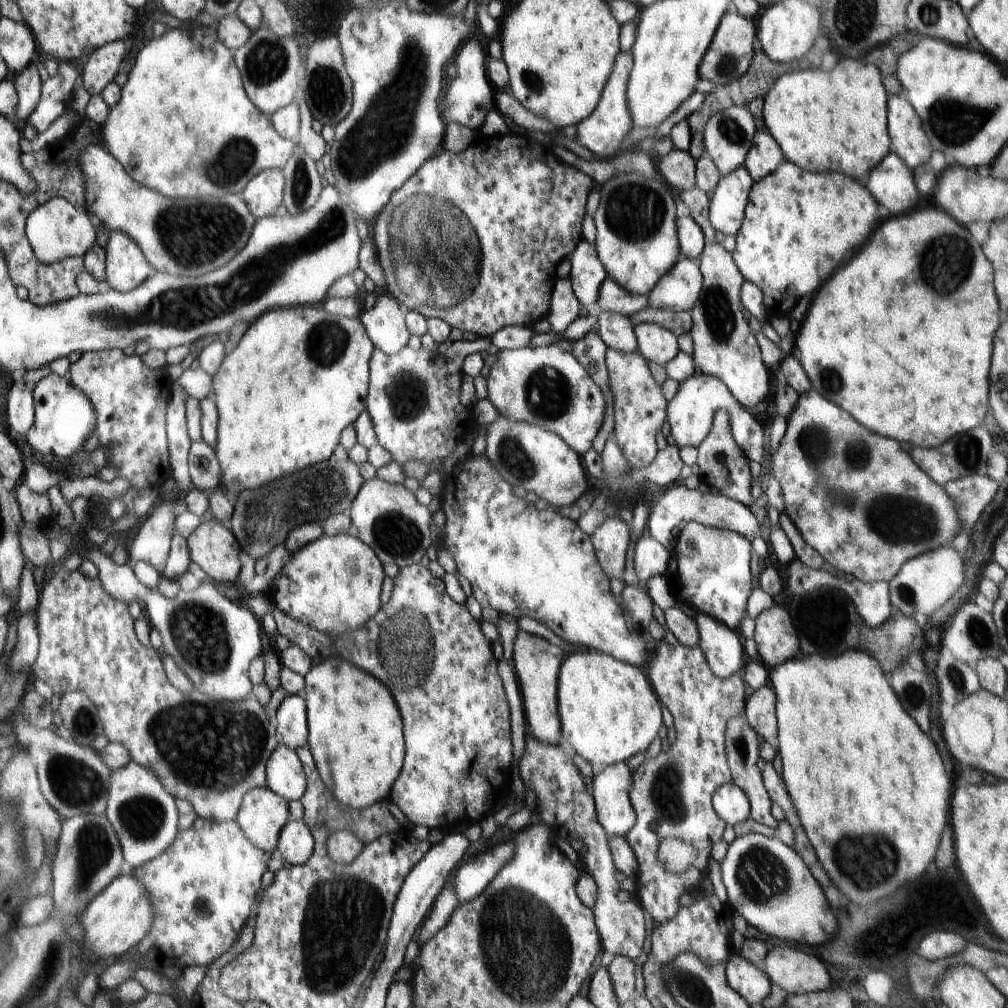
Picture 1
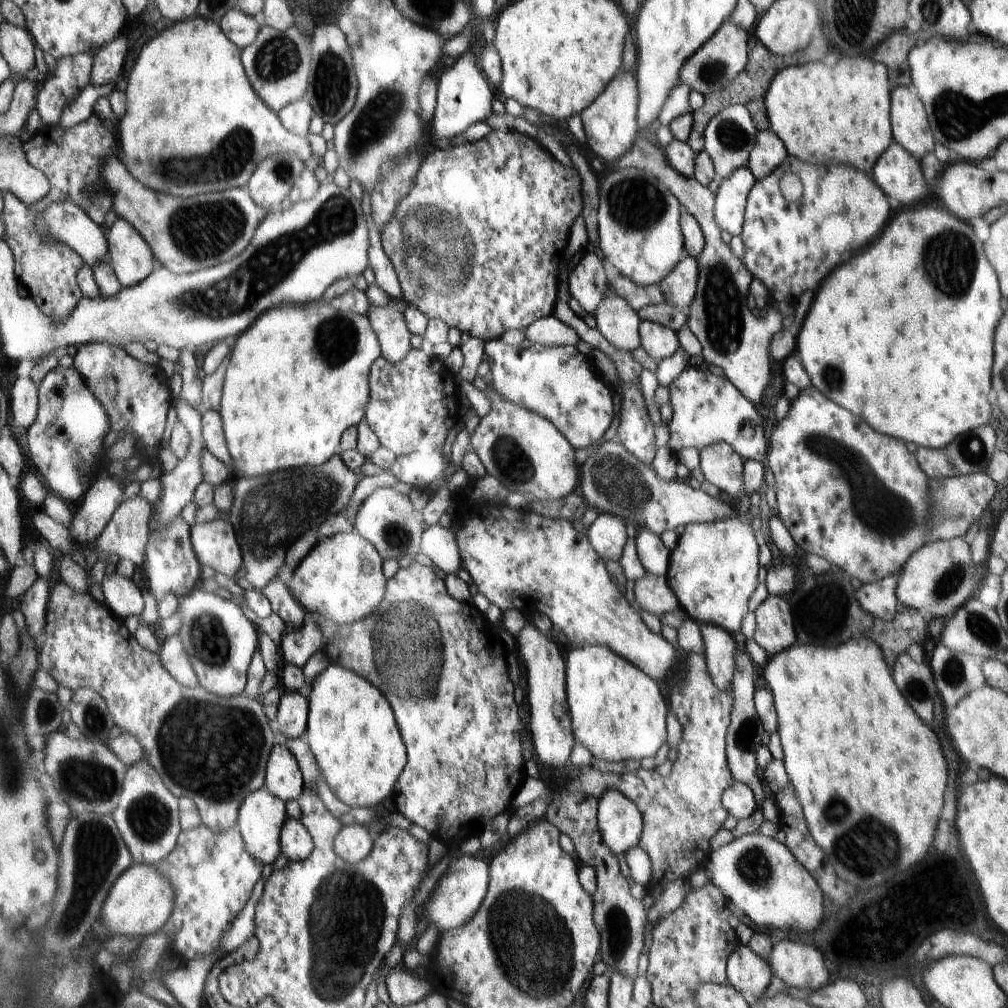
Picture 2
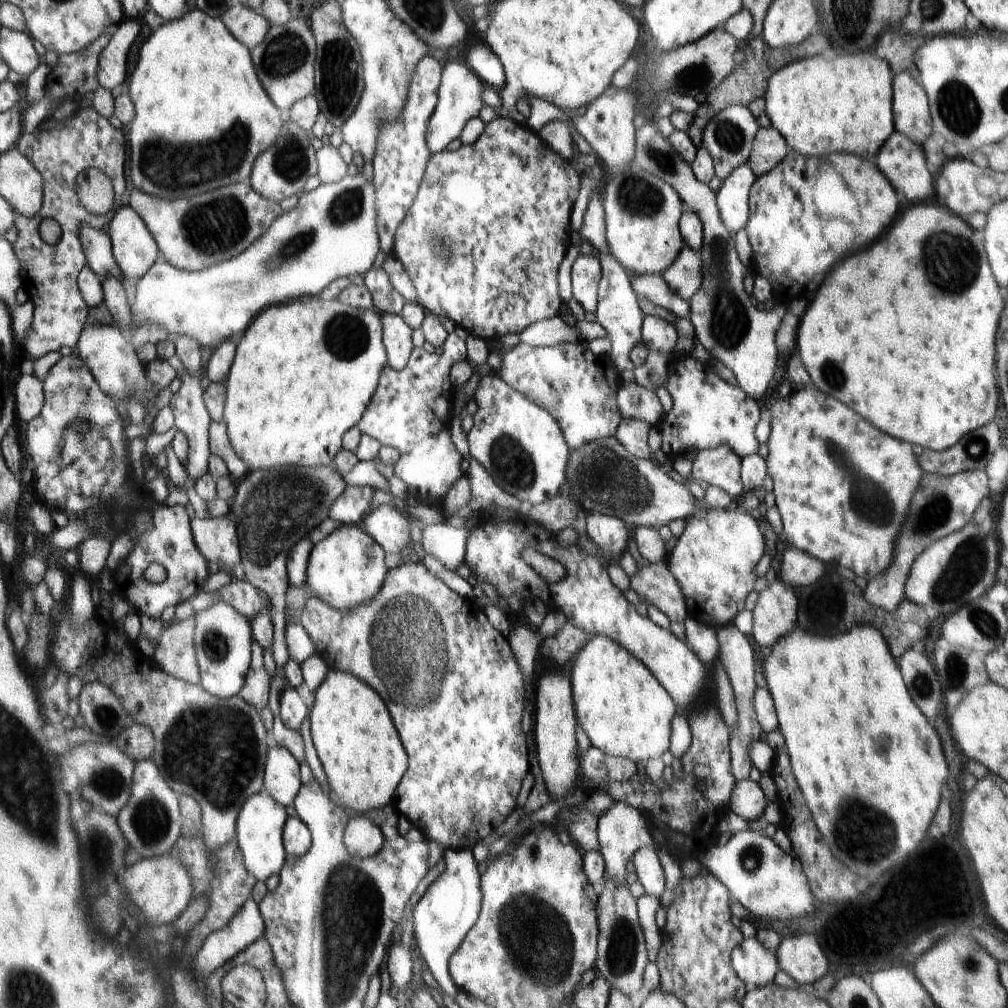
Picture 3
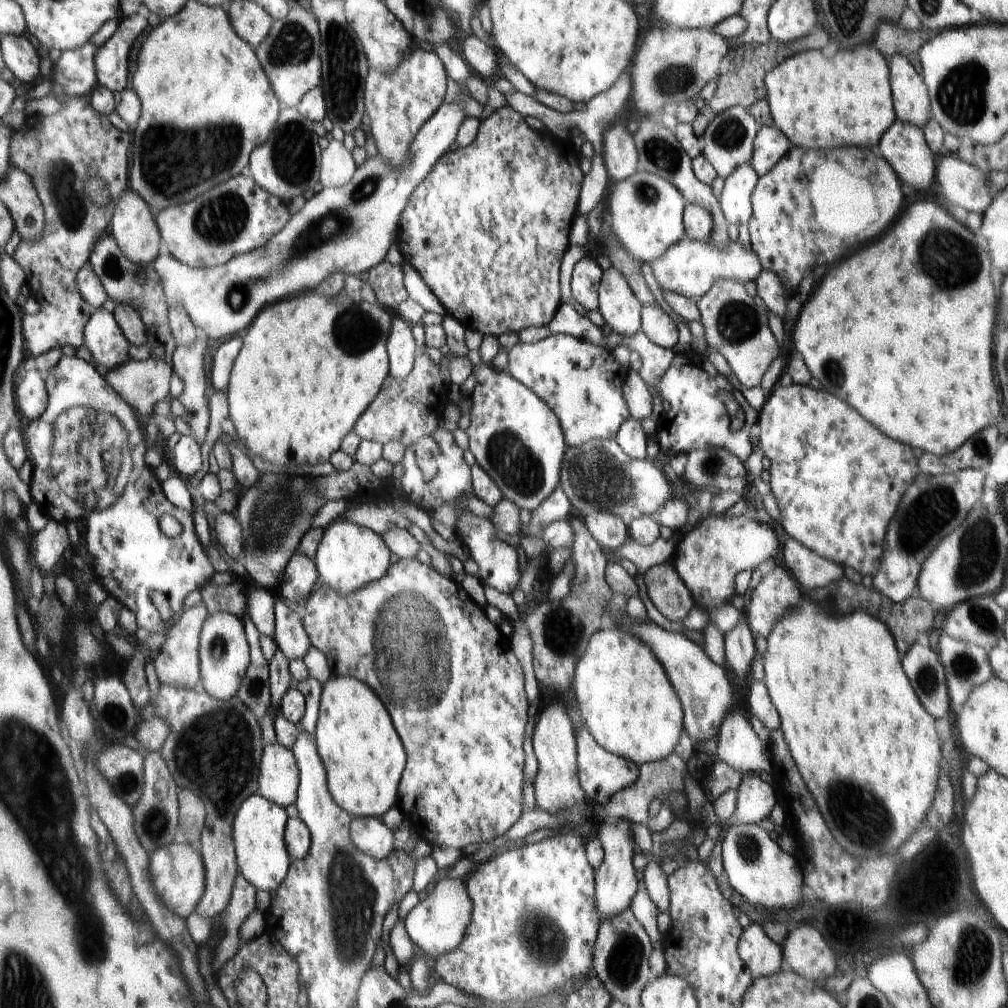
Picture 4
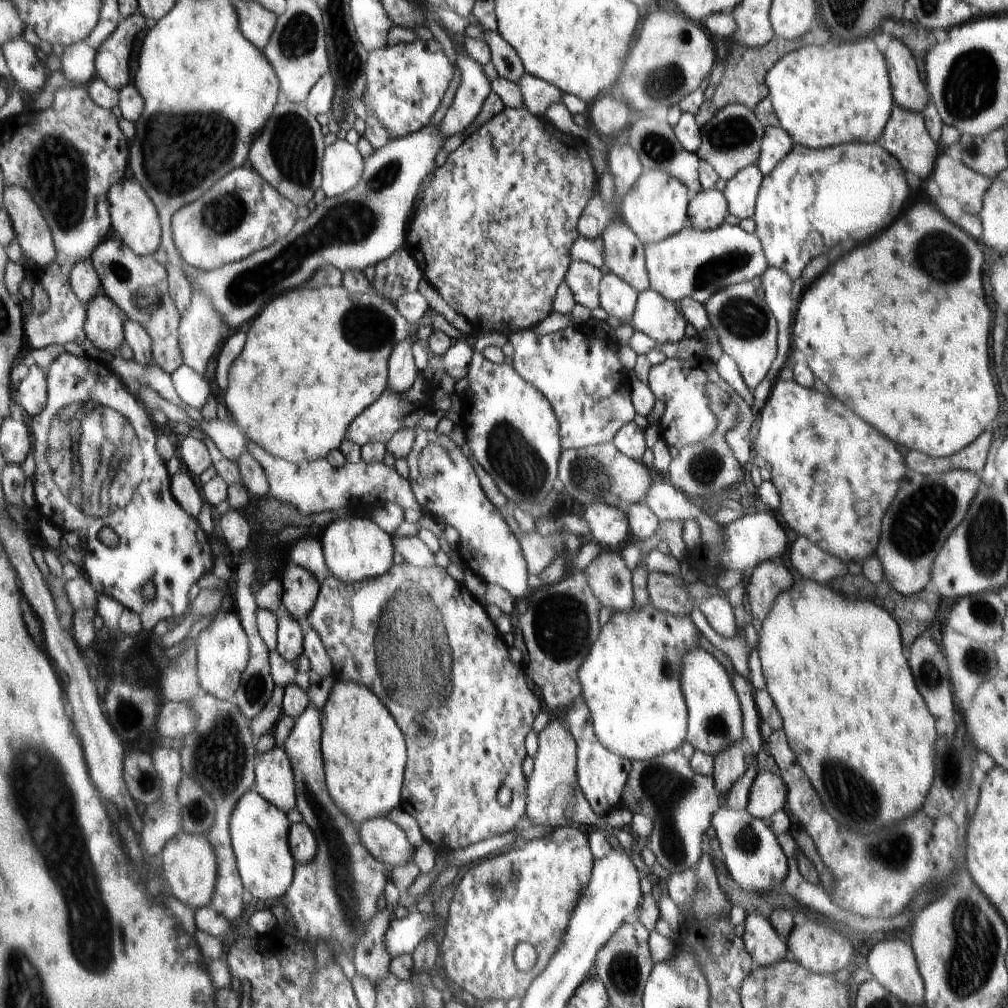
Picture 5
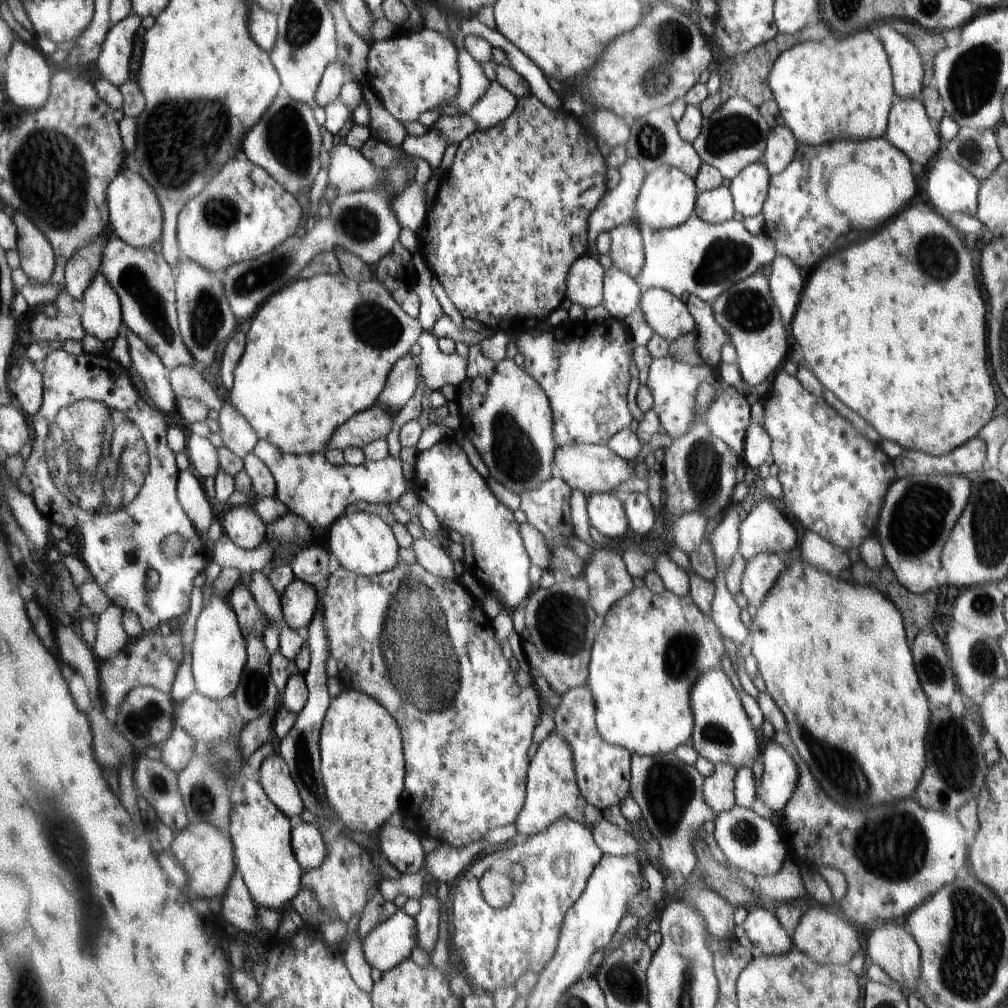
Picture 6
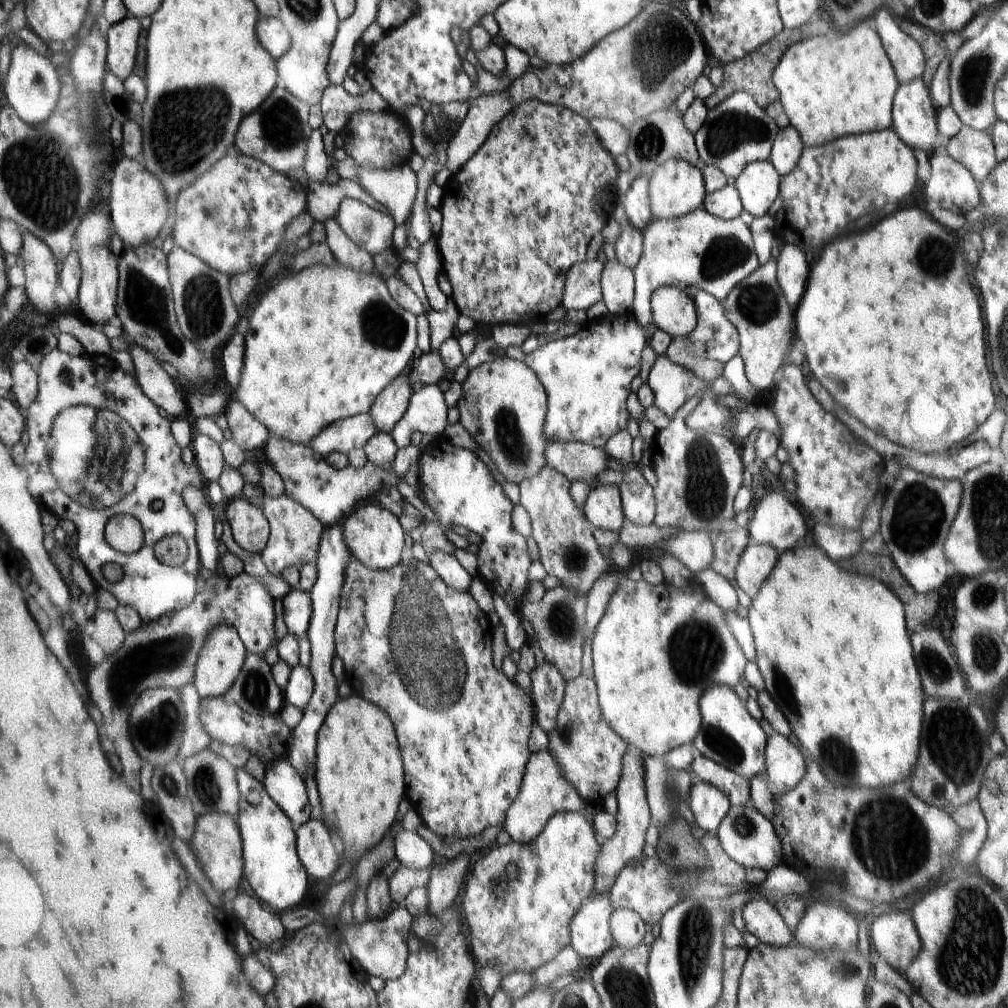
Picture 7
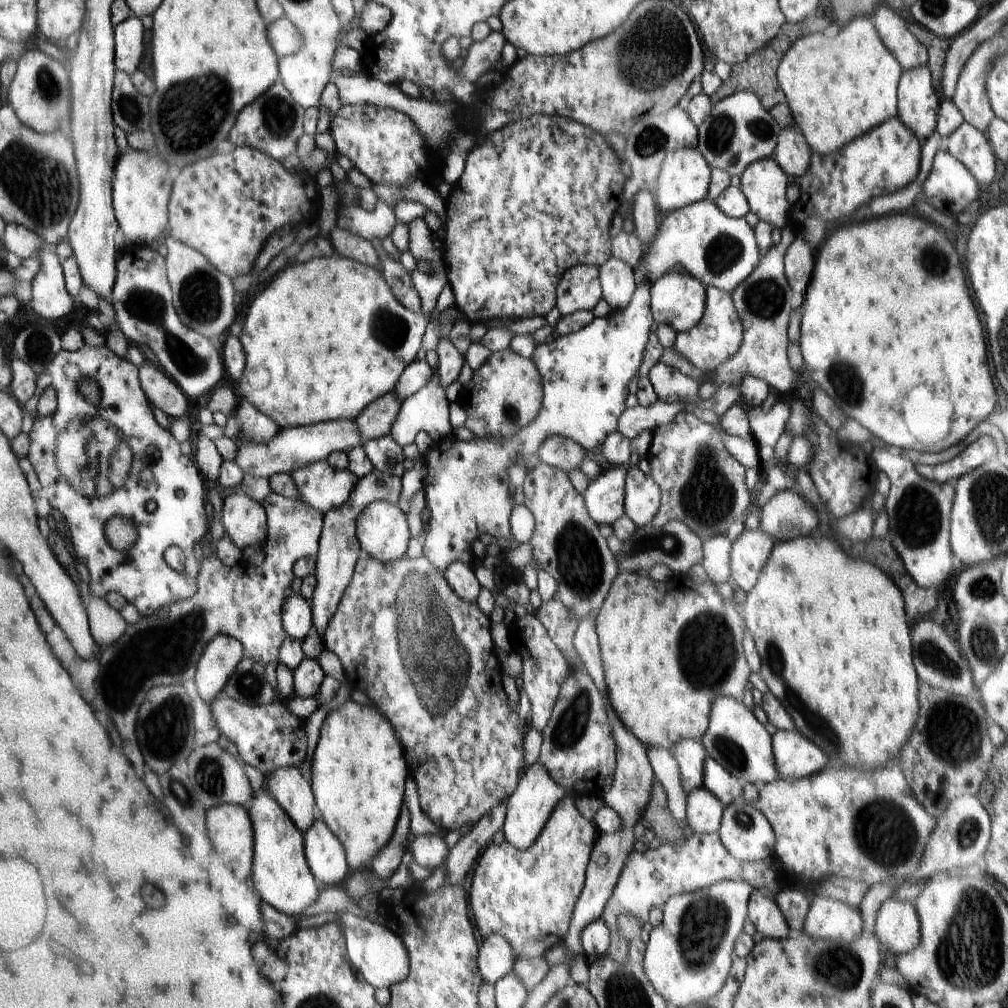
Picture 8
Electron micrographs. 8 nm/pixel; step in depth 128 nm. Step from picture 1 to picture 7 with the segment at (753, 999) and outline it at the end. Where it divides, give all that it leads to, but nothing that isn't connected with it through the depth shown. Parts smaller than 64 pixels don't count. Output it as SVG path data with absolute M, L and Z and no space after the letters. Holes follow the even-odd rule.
M756 897L746 902L742 914L746 931L754 934L761 943L771 947L787 947L796 942L796 937L773 904Z

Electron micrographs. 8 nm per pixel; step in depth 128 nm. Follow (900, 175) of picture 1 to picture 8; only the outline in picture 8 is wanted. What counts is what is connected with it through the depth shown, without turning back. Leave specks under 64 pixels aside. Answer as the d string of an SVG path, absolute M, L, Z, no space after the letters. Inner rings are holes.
M928 66L904 70L901 86L898 89L897 116L917 136L918 140L923 142L937 129L936 116L940 116L938 106L941 104L934 89L933 75Z

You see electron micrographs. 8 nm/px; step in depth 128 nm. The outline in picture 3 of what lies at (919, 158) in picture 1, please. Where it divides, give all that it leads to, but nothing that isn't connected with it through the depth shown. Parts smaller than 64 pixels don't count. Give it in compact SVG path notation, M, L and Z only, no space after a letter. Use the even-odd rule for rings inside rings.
M908 73L895 75L893 107L896 132L924 146L932 134L932 111L924 87Z

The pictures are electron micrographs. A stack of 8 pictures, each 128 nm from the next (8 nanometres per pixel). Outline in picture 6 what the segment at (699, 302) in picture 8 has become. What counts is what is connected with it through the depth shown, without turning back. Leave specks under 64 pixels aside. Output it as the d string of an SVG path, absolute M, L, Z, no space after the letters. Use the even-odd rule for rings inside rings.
M654 287L646 289L641 292L639 306L653 332L669 342L696 329L689 307L670 291Z

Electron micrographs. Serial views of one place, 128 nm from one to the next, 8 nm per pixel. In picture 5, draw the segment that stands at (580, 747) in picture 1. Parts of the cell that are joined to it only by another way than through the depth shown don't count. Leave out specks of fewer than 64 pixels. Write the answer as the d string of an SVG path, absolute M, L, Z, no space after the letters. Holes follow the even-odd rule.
M651 602L628 613L616 612L600 627L598 638L578 671L580 700L589 707L597 738L614 754L631 761L648 761L680 750L688 740L689 711L681 687L681 658L686 649L700 646L698 634L689 615L675 617L658 610Z

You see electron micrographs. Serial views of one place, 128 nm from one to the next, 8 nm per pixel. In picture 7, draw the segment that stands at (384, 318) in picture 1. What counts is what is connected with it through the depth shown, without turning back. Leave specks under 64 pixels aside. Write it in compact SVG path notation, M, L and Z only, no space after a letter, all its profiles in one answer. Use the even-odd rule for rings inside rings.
M401 374L377 397L369 413L378 432L391 432L394 425L404 416L412 393L409 378Z

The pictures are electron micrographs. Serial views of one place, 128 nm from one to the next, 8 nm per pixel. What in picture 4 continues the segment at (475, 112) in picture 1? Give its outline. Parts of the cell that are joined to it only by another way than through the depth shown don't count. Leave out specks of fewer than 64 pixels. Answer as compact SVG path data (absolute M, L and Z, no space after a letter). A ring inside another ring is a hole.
M447 44L434 45L430 48L434 50L438 58L441 58L450 78L454 82L462 84L463 89L452 102L442 101L437 112L425 122L424 127L418 132L410 150L411 164L405 169L394 167L378 154L370 160L367 159L356 169L352 178L344 186L340 188L323 187L322 190L314 193L312 198L306 200L304 206L294 214L294 218L289 218L290 226L286 226L286 230L282 230L282 234L278 234L278 238L274 238L274 242L270 242L270 246L260 246L258 250L235 256L224 265L203 269L191 267L180 262L174 256L169 244L164 241L161 256L158 257L155 265L170 308L185 306L192 320L197 324L198 330L212 340L230 339L236 332L252 325L253 321L259 316L258 312L261 312L264 306L290 299L290 294L294 296L294 294L314 291L326 278L330 278L330 274L342 273L358 276L360 272L369 271L372 266L376 266L386 256L386 252L392 244L392 232L396 230L398 220L401 220L401 214L404 212L405 206L408 205L413 190L425 180L435 162L450 150L450 146L454 144L458 128L467 118L461 105L465 95L471 92L464 85L466 79L472 75L471 70L466 65L467 62L455 54Z

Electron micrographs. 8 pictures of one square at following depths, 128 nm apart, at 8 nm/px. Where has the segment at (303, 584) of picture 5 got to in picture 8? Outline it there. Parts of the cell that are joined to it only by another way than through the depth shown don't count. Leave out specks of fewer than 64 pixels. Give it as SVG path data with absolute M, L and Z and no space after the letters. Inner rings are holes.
M293 594L284 604L284 629L292 640L302 642L313 629L313 614L309 602Z

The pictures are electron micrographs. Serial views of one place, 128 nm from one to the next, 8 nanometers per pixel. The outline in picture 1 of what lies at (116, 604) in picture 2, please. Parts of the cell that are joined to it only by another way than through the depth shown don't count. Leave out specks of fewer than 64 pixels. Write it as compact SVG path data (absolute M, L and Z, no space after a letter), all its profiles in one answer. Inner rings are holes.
M100 546L90 547L84 554L97 565L100 570L102 584L104 584L108 594L112 594L116 600L122 600L128 605L139 600L146 603L156 630L160 631L166 653L170 654L190 674L197 690L202 690L204 694L212 696L216 700L231 702L244 700L250 694L254 685L249 678L249 667L252 665L253 659L260 655L260 652L265 648L266 642L260 640L258 620L244 608L244 605L238 606L236 601L224 596L219 589L219 585L211 579L202 582L195 591L180 591L176 597L166 598L160 592L160 588L152 590L152 588L142 585L142 582L139 582L136 578L132 566L116 564L111 556L106 556L102 552Z

